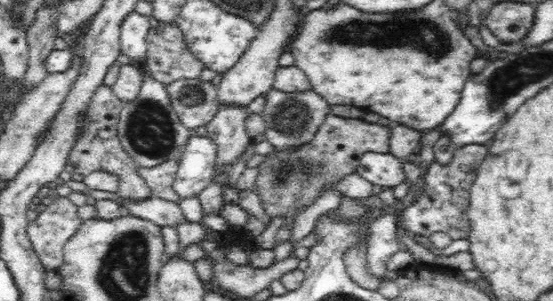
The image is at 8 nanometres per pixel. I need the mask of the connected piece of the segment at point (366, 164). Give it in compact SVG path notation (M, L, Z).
M365 152L360 157L358 174L373 185L396 187L405 180L402 160L391 152Z

